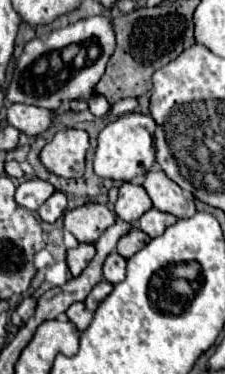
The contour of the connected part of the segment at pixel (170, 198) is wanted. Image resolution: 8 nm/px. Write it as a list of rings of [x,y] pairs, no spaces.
[[[149,170],[145,174],[143,188],[151,196],[153,208],[161,212],[169,212],[177,218],[191,218],[197,212],[195,198],[167,178],[163,170]]]

